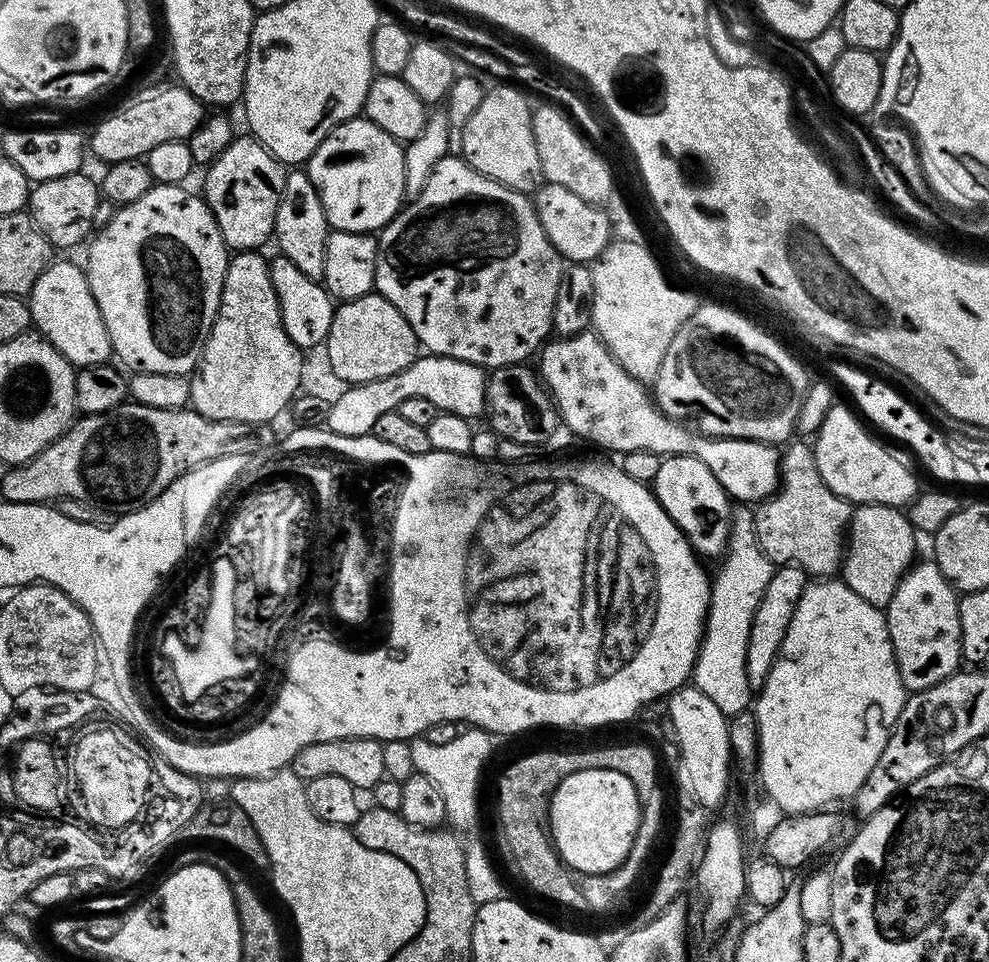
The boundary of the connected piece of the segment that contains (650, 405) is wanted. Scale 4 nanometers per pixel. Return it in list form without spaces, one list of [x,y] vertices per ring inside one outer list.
[[[587,330],[578,333],[576,336],[549,339],[538,353],[538,361],[539,360],[538,375],[540,379],[544,381],[545,388],[552,393],[552,399],[556,401],[556,411],[560,414],[563,427],[565,429],[568,427],[574,435],[581,436],[582,439],[589,440],[590,443],[597,444],[598,447],[605,448],[606,451],[613,452],[613,454],[629,452],[630,450],[650,450],[651,452],[657,452],[662,458],[670,456],[693,456],[694,458],[698,458],[698,462],[706,462],[706,466],[710,466],[710,474],[714,474],[714,478],[718,478],[718,482],[727,490],[729,497],[744,506],[755,506],[759,504],[760,501],[766,500],[769,496],[774,495],[777,488],[779,488],[781,453],[777,451],[773,445],[764,444],[761,440],[739,440],[738,438],[730,438],[729,436],[706,436],[699,431],[693,430],[687,423],[672,420],[667,414],[657,408],[653,393],[651,391],[647,392],[647,390],[644,389],[647,387],[645,387],[641,381],[635,380],[634,377],[612,357],[610,350],[600,341],[595,331]]]

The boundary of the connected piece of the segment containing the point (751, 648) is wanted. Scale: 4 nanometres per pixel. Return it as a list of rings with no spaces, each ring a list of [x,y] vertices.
[[[781,565],[775,569],[772,579],[760,599],[756,614],[754,614],[748,638],[748,649],[746,649],[745,672],[749,686],[753,690],[763,688],[764,682],[773,668],[773,662],[780,652],[781,644],[785,640],[786,630],[789,629],[790,619],[793,618],[794,610],[797,609],[798,600],[805,592],[809,580],[809,575],[800,567]]]

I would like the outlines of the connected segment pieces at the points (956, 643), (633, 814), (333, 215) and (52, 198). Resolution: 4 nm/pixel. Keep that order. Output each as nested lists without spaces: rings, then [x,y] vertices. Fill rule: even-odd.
[[[935,562],[920,563],[913,563],[908,573],[900,579],[886,609],[898,674],[909,693],[938,686],[938,682],[953,676],[962,664],[958,593]]]
[[[591,768],[578,770],[578,774],[570,774],[570,778],[562,778],[549,803],[547,823],[552,824],[550,839],[564,864],[573,873],[585,872],[591,878],[597,878],[614,871],[630,854],[641,815],[642,801],[626,774],[618,774],[618,770]]]
[[[366,118],[348,120],[321,142],[314,154],[306,162],[306,171],[310,182],[318,189],[318,198],[326,210],[329,229],[338,232],[379,233],[400,211],[405,203],[404,195],[404,149],[405,145],[396,140],[386,130],[374,126]]]
[[[79,171],[62,178],[41,180],[28,193],[26,211],[53,249],[76,248],[93,235],[94,210],[102,197],[97,181],[84,175],[83,171]]]

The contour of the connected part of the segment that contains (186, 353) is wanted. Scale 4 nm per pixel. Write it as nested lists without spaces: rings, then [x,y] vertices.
[[[156,184],[138,202],[130,202],[117,207],[107,225],[91,237],[88,248],[88,264],[86,271],[90,290],[94,294],[94,302],[98,302],[98,310],[102,314],[102,322],[106,322],[106,330],[110,334],[112,351],[118,357],[121,365],[129,364],[136,372],[153,372],[154,374],[178,374],[188,376],[195,369],[200,360],[200,353],[204,351],[204,343],[208,341],[208,335],[212,329],[212,323],[216,320],[216,312],[220,308],[220,295],[224,285],[224,275],[228,269],[230,249],[225,244],[222,234],[218,230],[218,222],[214,214],[208,209],[203,195],[187,192],[187,187],[179,184]]]

